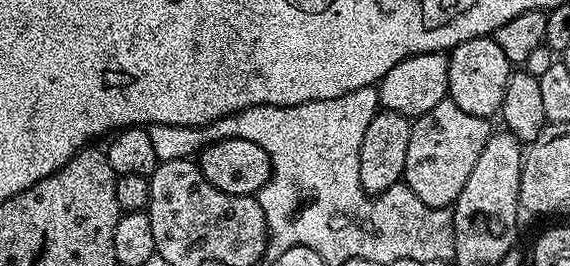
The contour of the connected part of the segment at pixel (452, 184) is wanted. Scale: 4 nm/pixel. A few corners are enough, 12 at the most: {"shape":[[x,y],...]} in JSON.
{"shape":[[447,97],[410,124],[404,182],[429,207],[460,197],[492,134]]}

